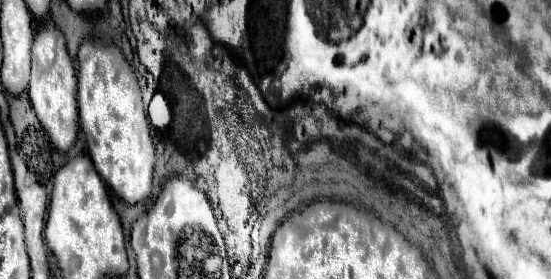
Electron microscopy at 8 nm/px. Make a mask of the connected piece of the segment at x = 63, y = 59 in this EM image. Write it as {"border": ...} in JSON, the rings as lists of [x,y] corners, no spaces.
{"border":[[[53,25],[39,27],[33,41],[33,71],[29,83],[29,99],[35,115],[47,131],[57,151],[65,153],[73,147],[77,137],[77,95],[75,95],[75,67],[65,47],[65,37]]]}

